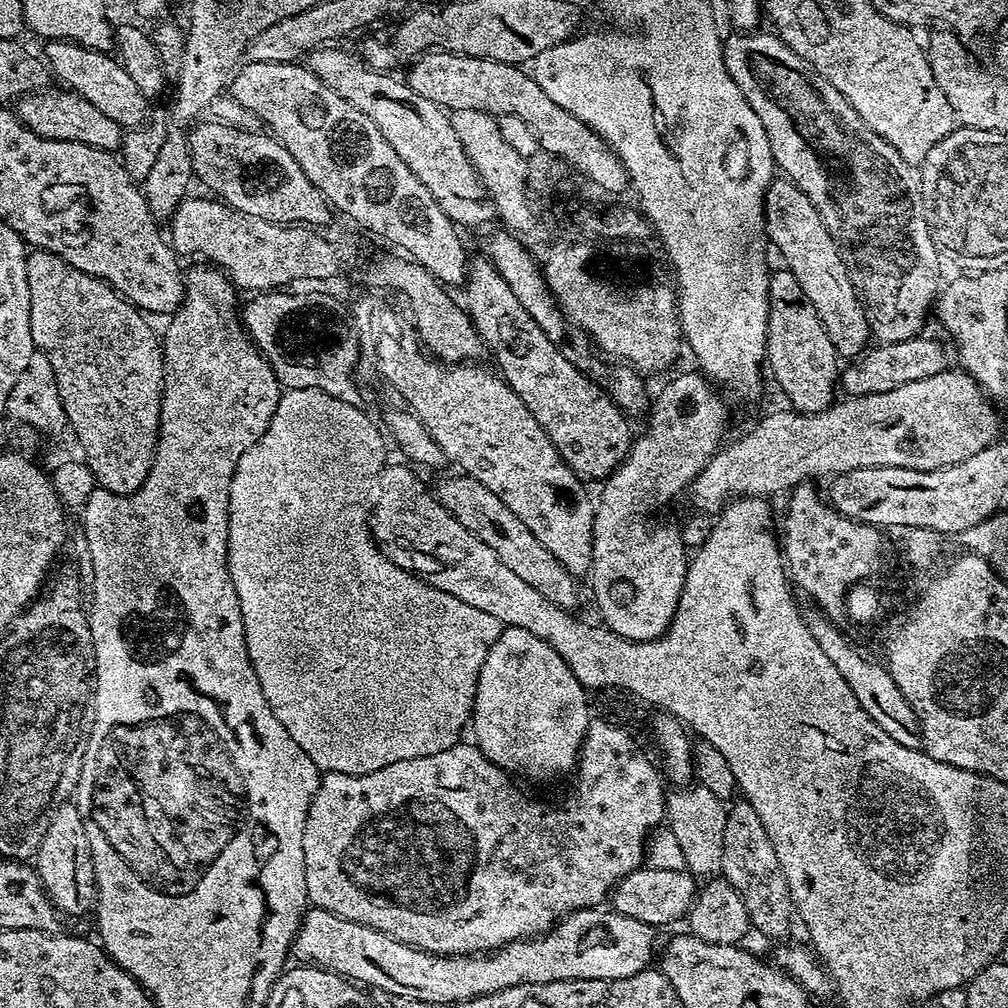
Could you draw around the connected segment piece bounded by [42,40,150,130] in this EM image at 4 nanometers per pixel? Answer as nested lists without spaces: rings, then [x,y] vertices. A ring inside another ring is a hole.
[[[49,40],[43,45],[43,59],[50,69],[51,75],[56,76],[63,87],[76,92],[86,102],[90,102],[106,118],[118,122],[121,129],[131,130],[139,128],[145,121],[146,113],[150,108],[149,97],[138,90],[138,82],[126,74],[126,70],[115,55],[99,52],[69,40]]]

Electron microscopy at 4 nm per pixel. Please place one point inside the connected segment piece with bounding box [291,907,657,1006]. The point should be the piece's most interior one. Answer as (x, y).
(589, 945)

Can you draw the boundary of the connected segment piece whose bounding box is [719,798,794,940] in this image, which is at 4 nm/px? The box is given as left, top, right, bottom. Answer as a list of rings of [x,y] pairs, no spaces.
[[[736,798],[727,805],[719,875],[726,882],[730,882],[730,886],[734,886],[734,890],[740,892],[742,902],[746,906],[748,923],[755,931],[757,928],[762,935],[769,936],[772,940],[780,940],[791,930],[792,920],[794,924],[794,909],[790,886],[786,882],[786,874],[782,874],[782,866],[778,863],[778,854],[766,834],[766,826],[762,826],[762,818],[758,818],[758,810],[754,810],[754,806],[750,806],[750,802],[746,799]]]

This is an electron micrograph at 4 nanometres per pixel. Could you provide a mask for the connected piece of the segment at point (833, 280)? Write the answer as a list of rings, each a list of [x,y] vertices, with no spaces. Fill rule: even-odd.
[[[773,179],[764,197],[764,219],[771,247],[773,244],[780,251],[781,258],[788,263],[785,264],[787,271],[798,278],[802,292],[810,298],[810,306],[822,318],[822,326],[826,326],[826,334],[834,342],[837,357],[859,357],[870,344],[870,316],[848,273],[844,255],[814,202],[791,180]]]

